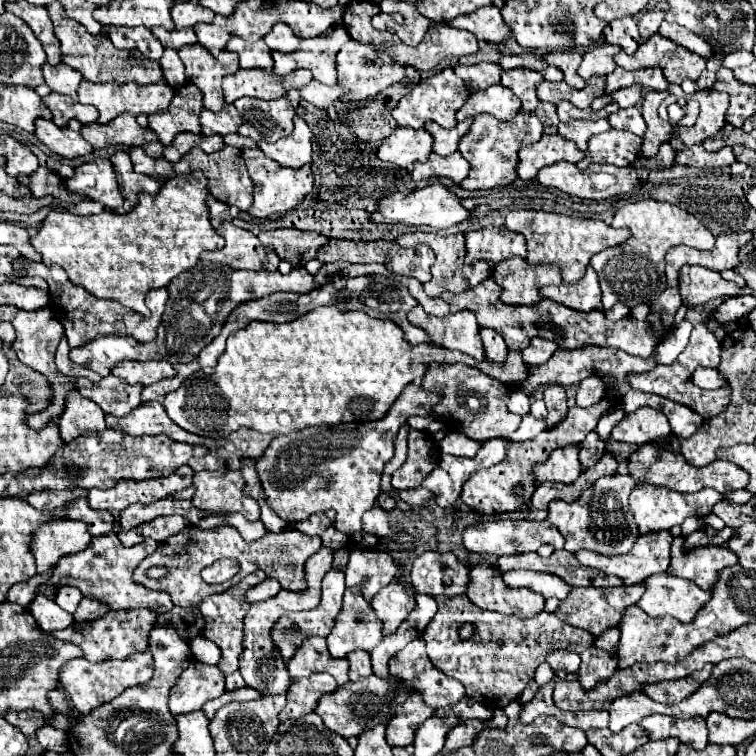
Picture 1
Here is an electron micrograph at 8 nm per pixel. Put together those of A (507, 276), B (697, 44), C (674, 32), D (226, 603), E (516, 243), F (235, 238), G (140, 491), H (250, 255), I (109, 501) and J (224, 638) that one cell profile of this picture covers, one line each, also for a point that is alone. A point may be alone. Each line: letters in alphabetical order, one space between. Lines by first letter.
A
B C
D J
E
F H
G I

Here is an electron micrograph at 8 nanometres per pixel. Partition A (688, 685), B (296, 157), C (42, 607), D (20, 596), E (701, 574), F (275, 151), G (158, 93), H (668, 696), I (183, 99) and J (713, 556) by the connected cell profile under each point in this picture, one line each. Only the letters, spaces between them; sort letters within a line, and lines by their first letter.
A H
B F
C
D
E J
G
I

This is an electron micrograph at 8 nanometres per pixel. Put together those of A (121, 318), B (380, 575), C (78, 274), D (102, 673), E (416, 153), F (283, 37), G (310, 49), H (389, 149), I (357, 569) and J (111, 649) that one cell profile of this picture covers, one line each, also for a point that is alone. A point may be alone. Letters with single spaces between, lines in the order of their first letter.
A
B I
C
D
E H
F
G
J

